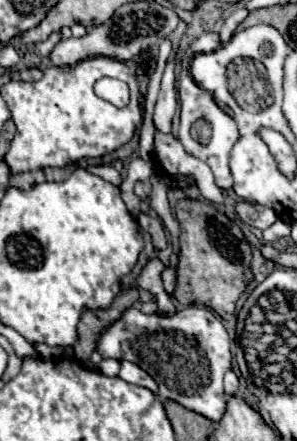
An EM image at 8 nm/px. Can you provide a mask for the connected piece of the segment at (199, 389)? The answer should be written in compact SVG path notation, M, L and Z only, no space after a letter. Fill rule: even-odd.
M134 306L107 326L95 348L103 358L129 360L147 370L159 384L159 396L175 400L187 410L193 410L211 422L219 422L225 412L223 374L231 368L229 336L221 320L205 306L188 306L172 315L144 314Z

